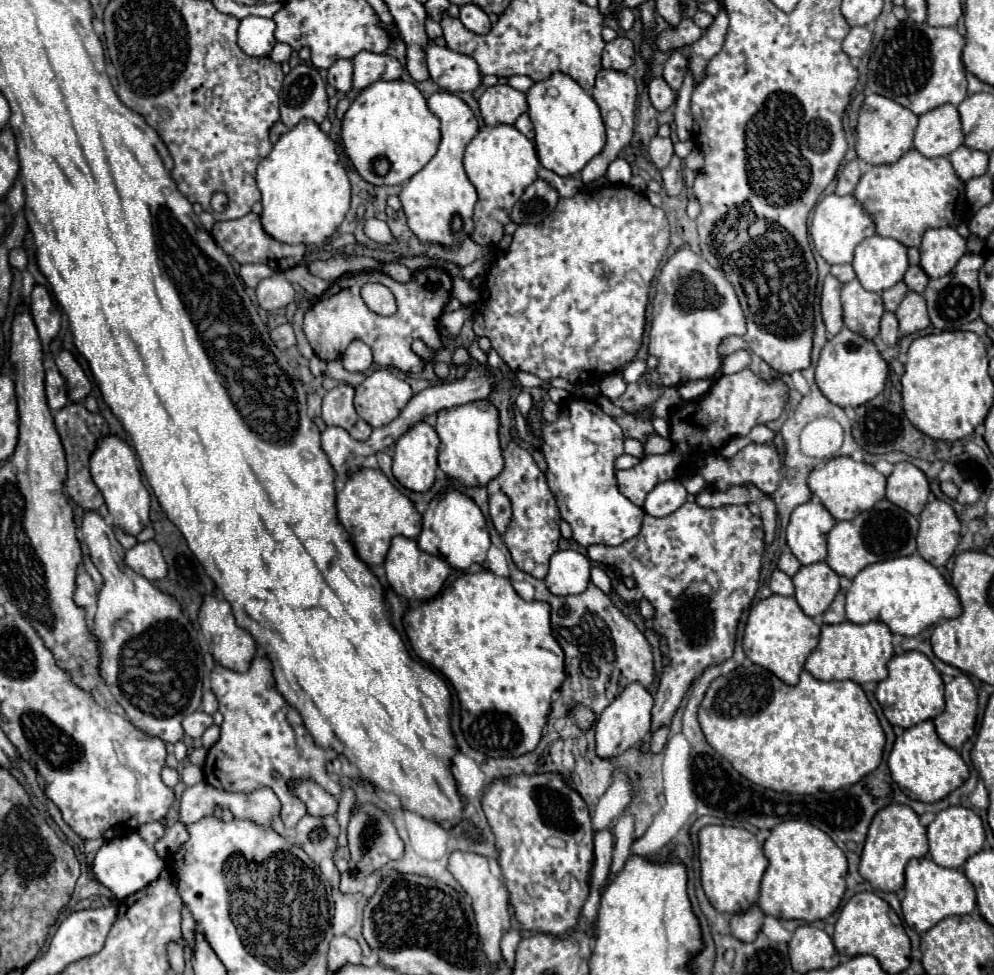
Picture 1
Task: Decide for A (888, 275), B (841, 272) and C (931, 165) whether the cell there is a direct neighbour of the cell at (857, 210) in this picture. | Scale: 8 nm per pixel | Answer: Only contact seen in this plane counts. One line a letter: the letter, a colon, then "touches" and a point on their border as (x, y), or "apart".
A: touches (859, 243)
B: touches (841, 263)
C: touches (866, 210)

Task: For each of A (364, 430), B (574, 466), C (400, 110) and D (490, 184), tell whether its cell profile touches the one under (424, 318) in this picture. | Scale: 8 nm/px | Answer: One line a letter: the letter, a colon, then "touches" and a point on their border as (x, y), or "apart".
A: apart
B: apart
C: apart
D: apart

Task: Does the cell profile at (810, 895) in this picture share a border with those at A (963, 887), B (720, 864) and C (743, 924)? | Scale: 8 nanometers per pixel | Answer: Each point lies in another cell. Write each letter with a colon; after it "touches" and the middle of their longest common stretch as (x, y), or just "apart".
A: apart
B: touches (763, 872)
C: touches (761, 909)

